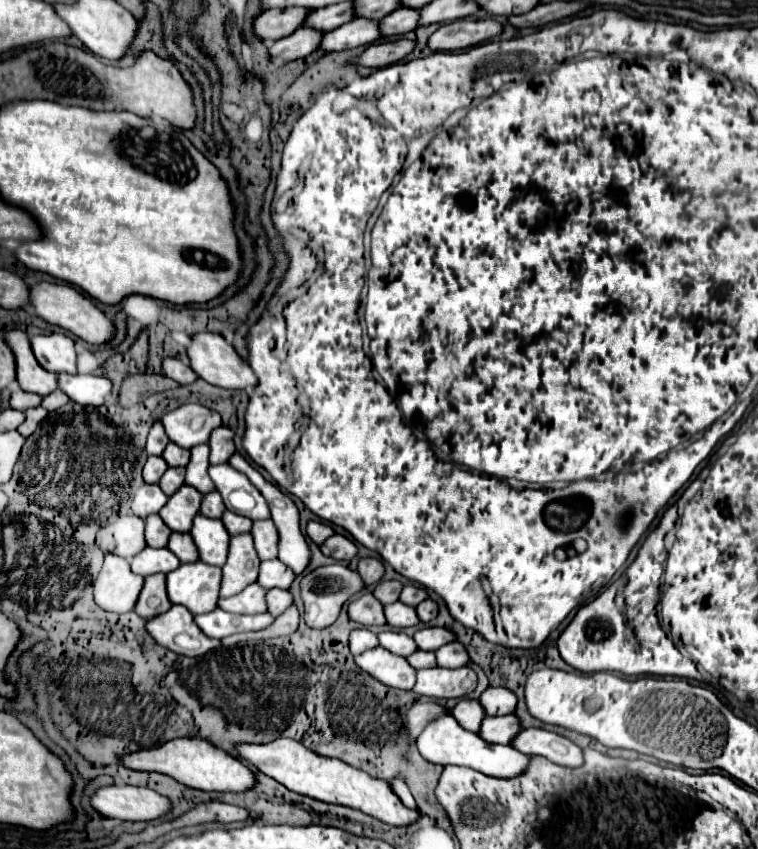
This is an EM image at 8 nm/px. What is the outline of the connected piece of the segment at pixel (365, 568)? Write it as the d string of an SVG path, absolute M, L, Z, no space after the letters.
M360 559L358 573L366 585L376 585L384 577L384 565L378 559Z

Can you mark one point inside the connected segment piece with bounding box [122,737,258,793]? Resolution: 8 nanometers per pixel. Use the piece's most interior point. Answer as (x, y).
(196, 763)

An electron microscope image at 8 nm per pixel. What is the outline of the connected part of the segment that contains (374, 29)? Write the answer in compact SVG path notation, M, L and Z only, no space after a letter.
M356 17L354 21L328 31L322 39L320 49L324 51L344 51L344 49L354 49L354 47L364 47L372 45L380 39L380 25L376 19L364 19Z

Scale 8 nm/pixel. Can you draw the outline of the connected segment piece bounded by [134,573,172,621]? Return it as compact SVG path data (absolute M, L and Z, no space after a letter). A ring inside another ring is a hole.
M164 573L158 575L150 575L146 577L144 589L140 593L140 599L136 603L136 613L142 619L154 619L154 615L160 615L164 611L168 611L168 607L172 607L168 595L166 595L166 587L164 587Z

